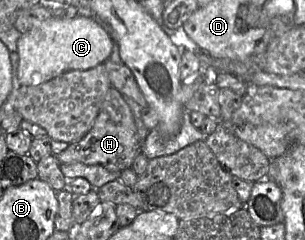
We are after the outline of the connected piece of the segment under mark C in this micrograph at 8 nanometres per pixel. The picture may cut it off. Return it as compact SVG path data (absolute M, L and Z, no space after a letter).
M52 16L18 39L18 80L24 86L37 86L68 71L94 68L109 59L112 48L111 37L93 17Z

